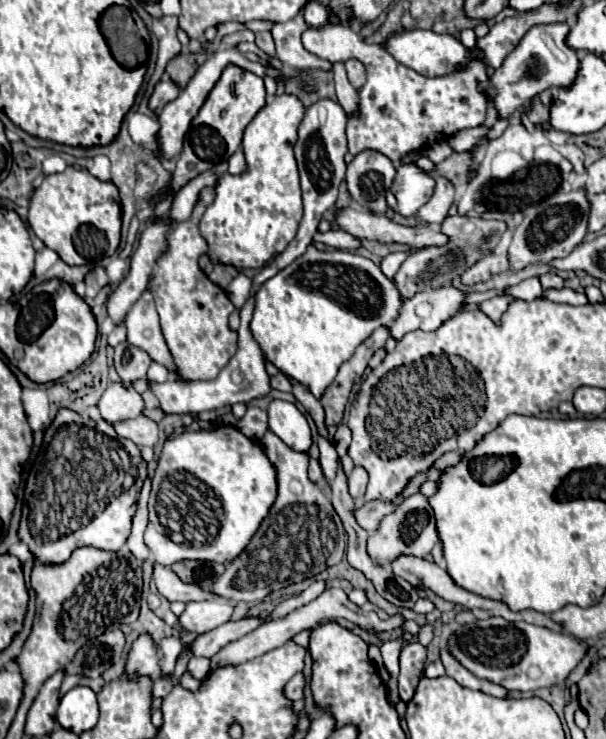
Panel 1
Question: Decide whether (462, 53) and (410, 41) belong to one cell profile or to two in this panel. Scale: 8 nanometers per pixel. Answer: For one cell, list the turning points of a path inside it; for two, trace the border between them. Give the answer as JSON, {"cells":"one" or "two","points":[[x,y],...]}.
{"cells":"one","points":[[459,51]]}

